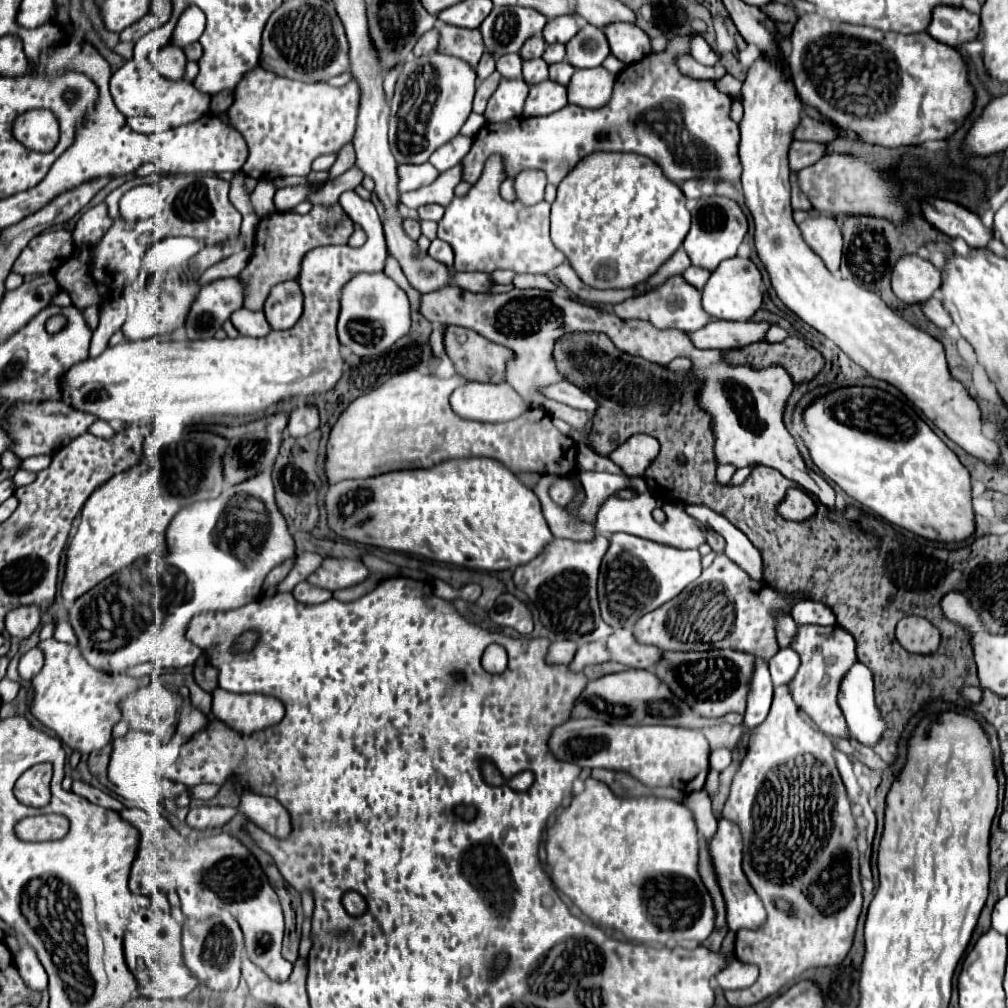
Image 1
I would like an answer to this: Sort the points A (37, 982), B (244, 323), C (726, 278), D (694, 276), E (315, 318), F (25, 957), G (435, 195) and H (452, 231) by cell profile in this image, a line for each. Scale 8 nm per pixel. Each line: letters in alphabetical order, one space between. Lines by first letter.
A F
B
C
D
E
G
H

